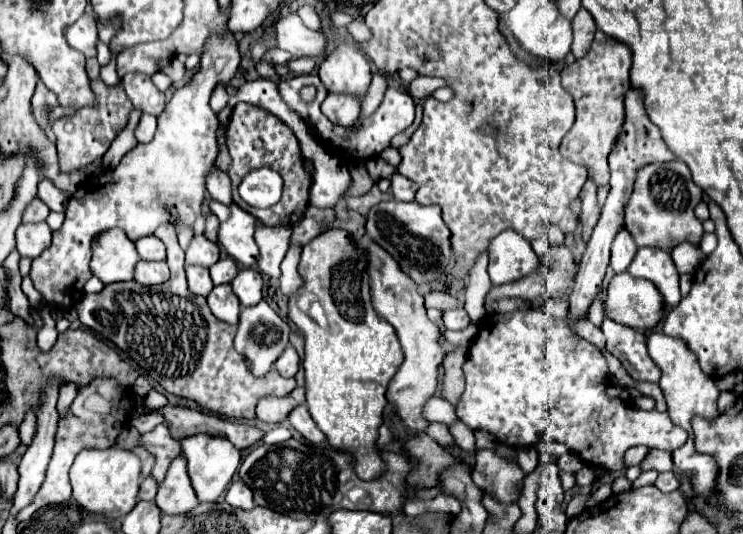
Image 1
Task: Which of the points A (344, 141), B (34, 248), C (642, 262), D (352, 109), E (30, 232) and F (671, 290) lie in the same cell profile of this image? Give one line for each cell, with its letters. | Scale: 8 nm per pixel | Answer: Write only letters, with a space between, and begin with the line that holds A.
A
B E
C F
D

